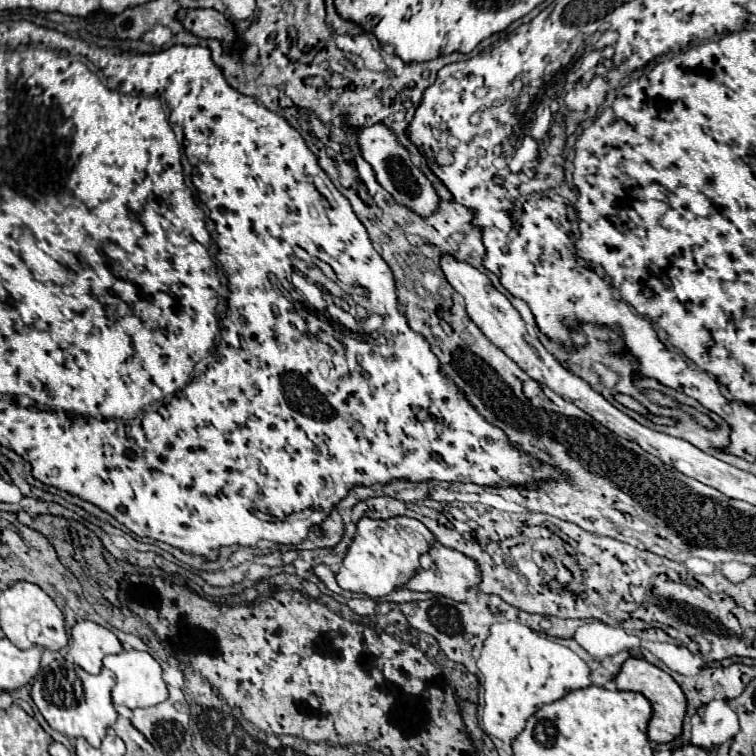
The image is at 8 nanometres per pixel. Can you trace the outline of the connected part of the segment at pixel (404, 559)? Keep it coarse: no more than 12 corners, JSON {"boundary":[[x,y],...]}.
{"boundary":[[361,518],[341,588],[373,600],[421,572],[437,544],[415,518]]}

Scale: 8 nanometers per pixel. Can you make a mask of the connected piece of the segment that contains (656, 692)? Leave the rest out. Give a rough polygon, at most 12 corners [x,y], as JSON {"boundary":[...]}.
{"boundary":[[629,658],[619,690],[653,706],[649,740],[681,736],[687,698],[679,684],[643,658]]}

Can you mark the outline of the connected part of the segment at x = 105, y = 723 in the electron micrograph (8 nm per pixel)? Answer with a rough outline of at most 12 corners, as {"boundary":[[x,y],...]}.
{"boundary":[[71,660],[35,676],[51,728],[99,748],[117,720],[115,674]]}

